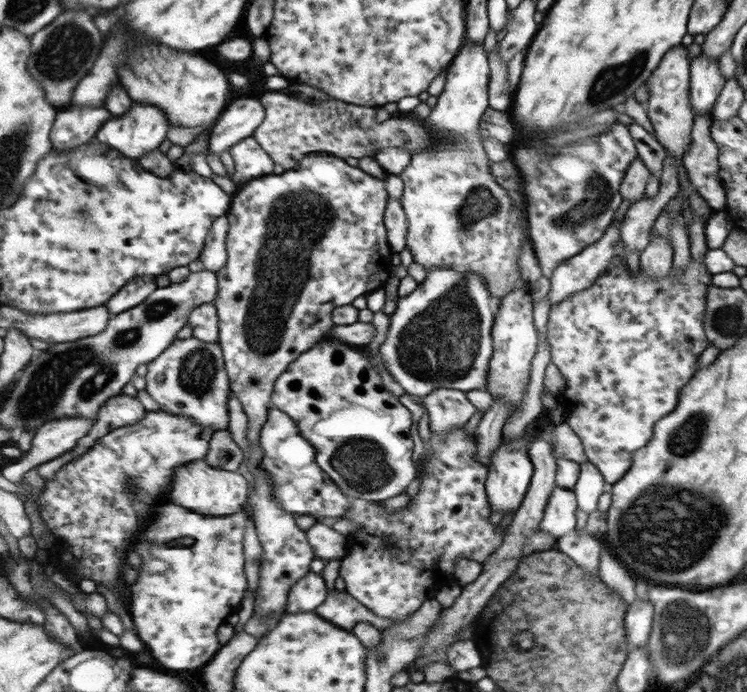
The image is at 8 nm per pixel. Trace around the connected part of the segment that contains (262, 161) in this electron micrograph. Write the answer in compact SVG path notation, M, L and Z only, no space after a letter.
M253 137L240 140L228 151L236 164L234 174L230 178L238 189L258 177L268 176L273 172L273 161Z

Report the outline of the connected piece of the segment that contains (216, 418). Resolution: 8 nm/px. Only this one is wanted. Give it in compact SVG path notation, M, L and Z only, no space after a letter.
M193 336L178 339L162 356L148 366L147 391L162 406L162 411L190 418L214 432L228 430L228 398L231 379L223 348L216 342L202 342Z

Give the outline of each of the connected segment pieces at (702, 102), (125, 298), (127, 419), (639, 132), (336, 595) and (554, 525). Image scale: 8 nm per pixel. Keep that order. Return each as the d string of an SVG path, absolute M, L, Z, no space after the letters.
M706 56L690 61L690 105L695 116L707 114L716 103L726 79L719 68L718 60Z
M148 275L147 277L134 278L127 286L116 294L107 306L114 315L128 312L132 308L140 306L147 298L150 298L154 292L159 289L156 283L156 277Z
M121 394L112 397L106 405L101 409L100 416L92 432L80 440L78 447L71 450L72 458L70 462L76 458L84 457L98 441L105 436L108 436L114 430L138 424L146 418L149 410L146 405L137 396Z
M636 123L628 126L636 139L635 144L638 146L639 158L646 164L648 171L658 178L660 183L660 178L662 178L663 171L666 168L665 159L667 154L665 148L642 126Z
M336 590L333 594L329 594L322 604L315 609L315 614L327 619L328 622L334 623L342 630L352 630L356 623L366 621L378 630L382 631L397 622L408 622L411 615L408 615L399 621L394 619L382 618L374 615L368 608L365 608L358 600L355 600L348 592L340 592Z
M556 486L548 496L548 504L544 508L540 528L556 539L572 532L576 526L578 507L574 491Z

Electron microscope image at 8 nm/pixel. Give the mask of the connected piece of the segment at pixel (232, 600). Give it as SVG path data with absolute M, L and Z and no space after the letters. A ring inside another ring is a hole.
M173 499L164 500L162 506L158 506L158 514L154 518L160 518L156 522L152 522L152 530L144 532L144 536L136 542L133 550L138 550L139 554L142 554L142 558L146 560L146 568L140 572L142 576L139 576L137 584L131 587L132 602L130 602L131 612L134 615L134 620L136 623L136 632L139 637L144 642L145 646L150 646L150 650L154 652L154 656L159 662L162 662L164 666L172 668L172 670L187 670L187 671L196 671L198 672L200 668L204 666L205 663L212 658L212 654L218 650L219 642L219 632L220 624L224 624L226 616L238 612L240 608L240 602L242 602L242 596L244 596L244 590L246 590L246 558L244 558L244 545L242 545L242 540L244 540L244 528L246 528L246 520L249 519L249 516L246 511L236 512L236 514L226 514L226 516L208 516L202 514L196 514L196 512L190 512L186 510L184 506L176 504ZM183 536L188 536L192 538L194 544L192 546L176 546L176 540L182 538Z

